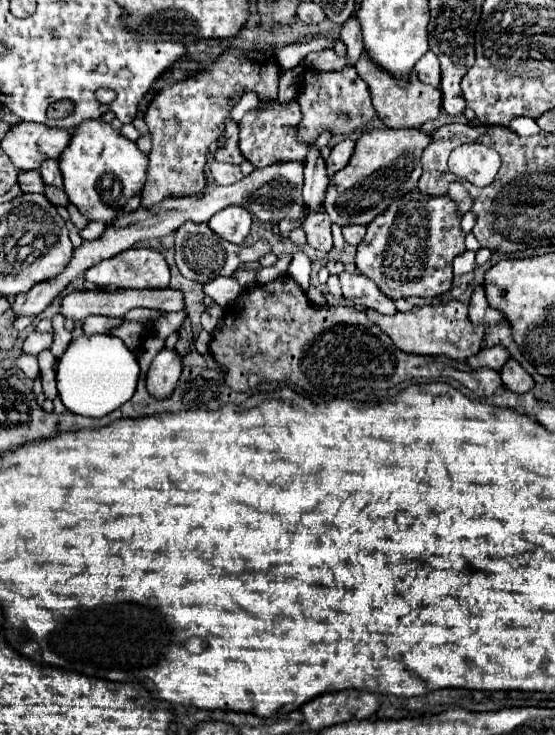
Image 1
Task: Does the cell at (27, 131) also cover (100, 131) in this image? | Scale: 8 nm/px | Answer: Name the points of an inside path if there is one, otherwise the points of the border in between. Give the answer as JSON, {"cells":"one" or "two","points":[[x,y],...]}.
{"cells":"two","points":[[58,161],[62,152],[68,148],[68,144],[72,140],[72,131]]}

